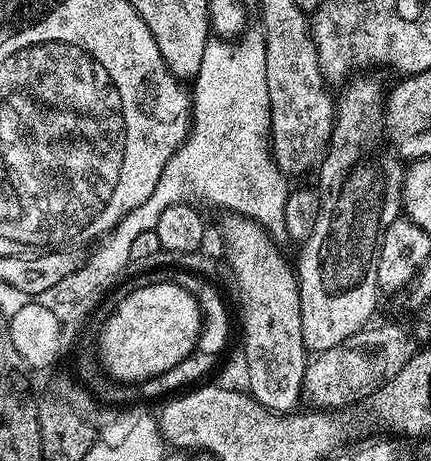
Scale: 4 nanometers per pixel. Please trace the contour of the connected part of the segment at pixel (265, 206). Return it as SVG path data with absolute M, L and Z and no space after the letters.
M245 28L239 34L241 37L237 41L213 40L210 47L204 50L202 67L198 67L198 75L194 78L194 84L190 89L188 138L166 163L162 175L158 175L158 183L154 186L154 191L150 191L150 199L146 199L146 203L134 207L134 211L127 213L99 242L101 245L92 254L90 252L87 254L84 265L78 271L74 271L74 275L66 275L62 283L54 283L50 291L35 294L34 299L39 305L54 311L57 315L65 315L64 313L72 309L74 316L78 319L83 318L89 312L93 302L117 280L115 277L130 265L132 261L130 243L134 243L134 238L142 235L142 231L155 229L158 215L162 215L166 207L187 202L191 198L188 197L191 193L197 193L198 196L205 197L216 205L222 205L228 209L226 211L251 217L273 235L285 232L284 216L290 181L283 170L276 165L270 148L272 133L270 96L266 85L266 43L263 32L259 28L247 29Z

